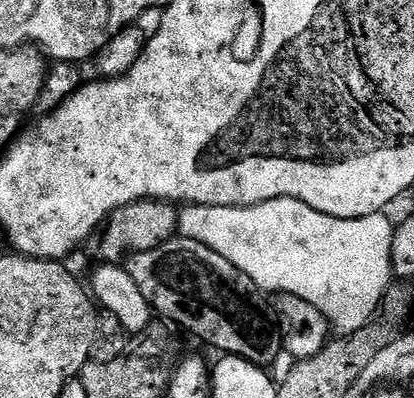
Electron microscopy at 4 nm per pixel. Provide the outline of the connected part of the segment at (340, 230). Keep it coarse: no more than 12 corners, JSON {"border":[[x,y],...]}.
{"border":[[297,199],[188,205],[179,238],[362,329],[394,223]]}

